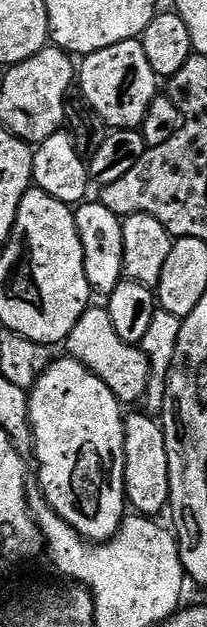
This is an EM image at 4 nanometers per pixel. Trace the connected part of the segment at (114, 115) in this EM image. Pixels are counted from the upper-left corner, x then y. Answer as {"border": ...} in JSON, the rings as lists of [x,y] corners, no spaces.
{"border":[[[133,38],[120,44],[112,44],[112,48],[100,48],[85,55],[81,62],[80,86],[82,82],[83,94],[81,97],[85,105],[93,113],[95,110],[107,122],[107,127],[114,130],[132,130],[141,127],[148,112],[148,104],[152,104],[152,100],[160,93],[160,79],[152,72],[152,64],[148,64],[148,56],[144,56],[141,41]]]}

